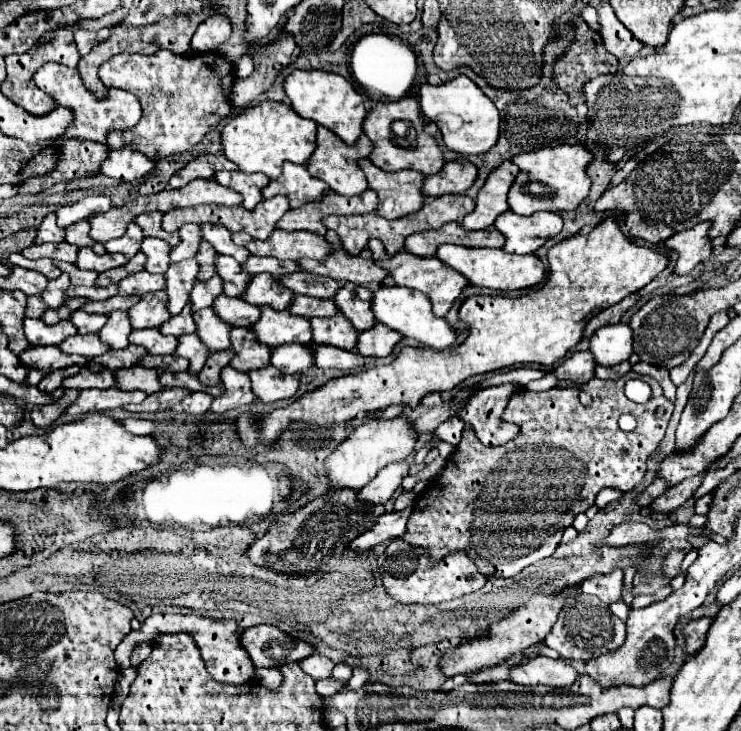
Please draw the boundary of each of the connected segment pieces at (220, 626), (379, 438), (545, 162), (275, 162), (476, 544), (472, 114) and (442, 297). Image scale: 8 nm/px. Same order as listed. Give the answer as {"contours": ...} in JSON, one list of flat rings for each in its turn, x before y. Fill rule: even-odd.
{"contours":[[[155,613,155,615,147,617,143,621,141,629,127,633,127,637,123,637,119,647,115,649,115,659,119,663,119,669,127,669,129,659,131,659,133,667,143,663,143,659,151,653,149,641,153,641,161,633,171,633,171,631,183,631,183,633,189,633,195,639,195,645,199,647,199,651,203,655,203,663,207,667,207,673,217,683,227,683,227,685,239,687,239,685,245,685,245,683,249,683,253,679,255,667,249,661,247,653,239,645,241,629,237,627,237,623,235,621,211,621,211,619,203,619,203,617,197,617,197,615,163,615,163,613],[143,641,147,641,147,643,143,643],[131,653,133,653,133,657,131,657]],[[403,415,393,417,393,419,383,419,383,421,375,421,375,419,365,421,345,441,341,441,339,447,325,459,329,487,331,489,365,487,389,463,407,459,413,453,415,441,417,441,417,435,411,431,411,427]],[[581,145,541,147,537,151,515,155,511,161,519,167,519,175,509,191,509,209,517,215,533,215,537,211,571,211,589,193,591,179,585,169,593,155]],[[263,101,257,107,243,109,237,117,229,119,229,123,221,131,223,155,233,161,239,171,245,173,265,173,269,179,281,175,283,161,293,161,303,165,315,149,315,133,317,125,311,119,299,117,289,105]],[[629,371,615,381,591,379,583,385,583,391,593,399,589,405,581,405,577,389,553,387,541,393,523,389,511,395,503,413,515,415,521,433,503,447,485,447,467,425,457,451,451,455,455,461,449,461,443,473,427,483,425,493,413,505,407,531,401,535,401,539,413,543,415,547,423,547,431,563,439,563,455,551,465,551,477,565,479,573,487,577,515,577,527,565,553,555,561,543,563,531,573,523,575,515,587,511,595,503,595,497,601,489,635,489,645,477,647,459,665,437,673,403,665,399,663,389,653,377,639,375,635,371],[629,379,643,379,651,387,651,399,645,405,625,397,623,387],[623,413,631,413,637,419,635,431,623,433,619,429,617,419]],[[457,75,455,79,441,85,423,83,419,89,419,105,423,115,439,127,447,149,459,155,485,153,497,143,499,111,493,101,467,75]],[[399,251,399,255,393,255,393,257,383,253,383,259,375,261,375,263,379,263,383,269,389,271,389,275,395,279,395,285,423,291,431,299,433,313,437,317,443,317,449,311,453,301,459,297,461,289,467,285,467,279,463,275,455,273,451,267,443,265,435,257,419,257,419,255,413,255,413,253,407,253,407,251]]]}

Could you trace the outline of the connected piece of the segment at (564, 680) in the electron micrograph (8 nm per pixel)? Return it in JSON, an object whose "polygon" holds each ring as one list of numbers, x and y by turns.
{"polygon":[[545,655,531,657,527,663,521,663,509,669,509,679,513,683,519,683,519,685,539,685,541,683,541,685,549,685,555,689,571,685,577,679,577,675,579,673,571,665,549,659]]}

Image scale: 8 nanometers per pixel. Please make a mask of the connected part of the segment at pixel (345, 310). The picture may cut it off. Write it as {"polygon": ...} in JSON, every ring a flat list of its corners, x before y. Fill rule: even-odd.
{"polygon":[[345,283,337,293,335,293,335,305,339,313,343,313,355,329,365,331,375,325,375,317,371,313,371,291,355,285,355,283]]}

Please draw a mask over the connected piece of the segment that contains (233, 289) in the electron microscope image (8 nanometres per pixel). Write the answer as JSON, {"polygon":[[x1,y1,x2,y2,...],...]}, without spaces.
{"polygon":[[217,255,215,269,223,279,223,295,227,297,239,297,251,279,251,275,247,275,241,265,229,255]]}

